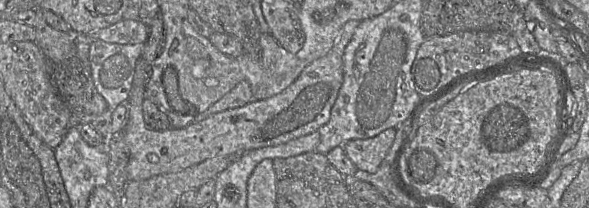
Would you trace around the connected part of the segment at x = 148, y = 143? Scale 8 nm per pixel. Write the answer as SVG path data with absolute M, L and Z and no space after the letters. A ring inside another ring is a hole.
M347 21L335 38L333 47L323 57L304 68L285 90L272 97L253 99L242 107L227 109L191 123L183 128L149 129L143 118L142 105L152 72L152 64L140 56L136 63L128 96L128 118L123 131L129 149L127 179L145 180L157 174L177 172L207 159L241 154L268 146L276 146L318 131L331 114L343 82L343 54L360 21Z

